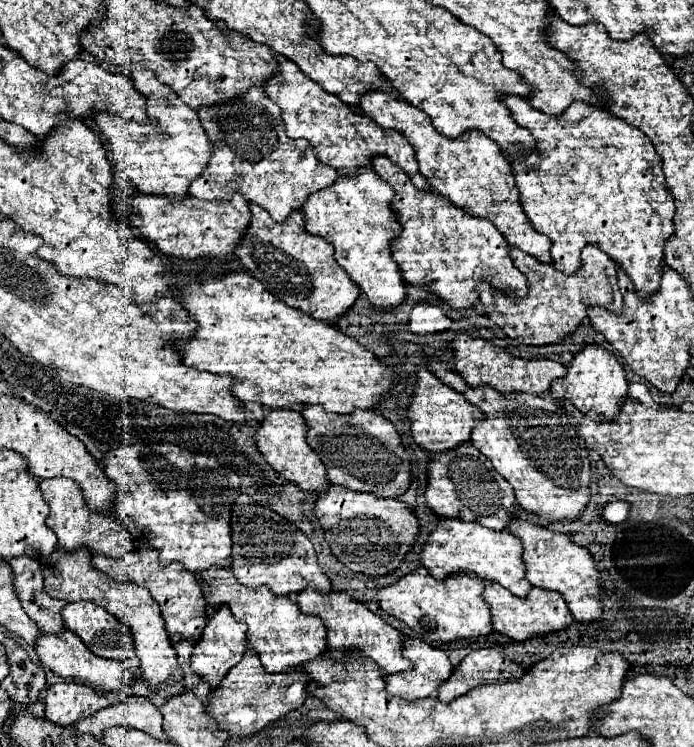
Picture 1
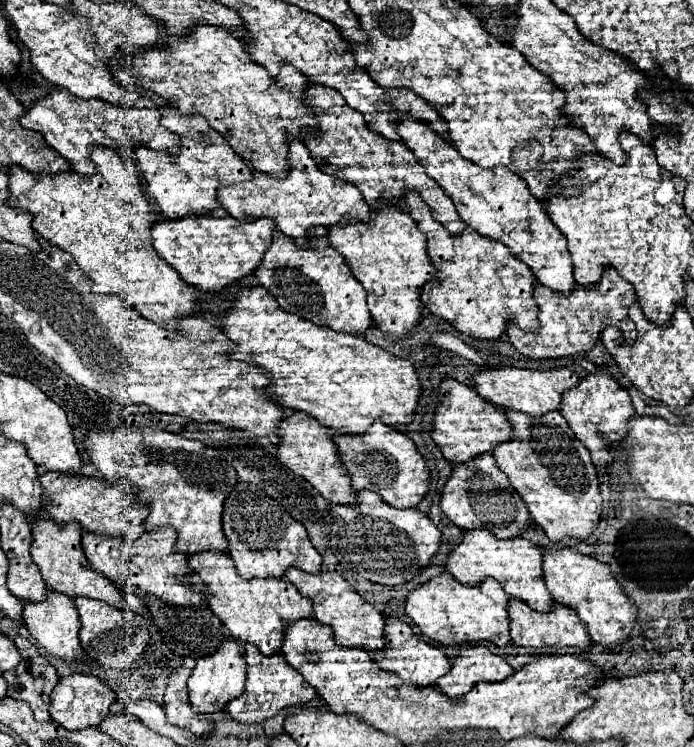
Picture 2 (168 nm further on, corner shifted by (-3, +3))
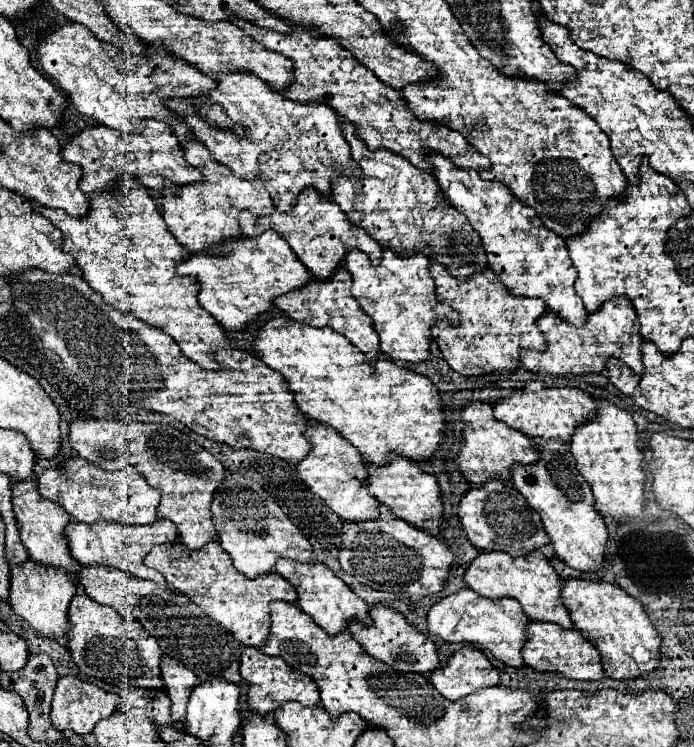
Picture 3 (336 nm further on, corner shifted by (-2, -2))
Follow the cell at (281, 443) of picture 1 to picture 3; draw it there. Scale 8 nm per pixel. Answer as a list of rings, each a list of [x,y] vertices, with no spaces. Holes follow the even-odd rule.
[[[317,423],[305,429],[311,451],[303,461],[297,463],[297,473],[305,481],[305,485],[319,495],[333,513],[337,513],[345,521],[367,521],[379,517],[379,501],[367,491],[367,471],[363,457],[357,449],[345,441],[335,429]]]

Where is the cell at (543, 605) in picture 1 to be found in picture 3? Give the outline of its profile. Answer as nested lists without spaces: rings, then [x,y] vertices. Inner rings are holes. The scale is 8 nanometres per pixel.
[[[529,621],[525,629],[525,637],[527,639],[523,645],[523,659],[529,667],[537,671],[563,673],[567,679],[601,679],[603,677],[599,651],[577,629],[563,629],[555,623]]]

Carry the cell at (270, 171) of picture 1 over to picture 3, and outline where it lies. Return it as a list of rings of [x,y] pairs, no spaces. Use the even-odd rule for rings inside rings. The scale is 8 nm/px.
[[[315,187],[303,189],[297,197],[295,205],[291,207],[291,211],[287,211],[287,213],[273,211],[267,217],[255,217],[251,211],[243,211],[243,213],[239,213],[239,225],[241,225],[241,233],[245,237],[261,235],[267,229],[281,233],[281,237],[289,243],[289,247],[299,257],[299,261],[317,279],[331,277],[335,267],[343,261],[343,255],[347,249],[365,251],[375,265],[381,259],[381,245],[369,233],[363,233],[363,229],[359,229],[357,225],[351,225],[351,221],[347,221],[347,213],[343,213],[339,209],[339,205],[335,205],[333,197],[319,193]]]

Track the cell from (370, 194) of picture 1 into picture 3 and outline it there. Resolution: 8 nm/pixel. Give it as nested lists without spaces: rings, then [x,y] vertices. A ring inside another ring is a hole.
[[[383,247],[379,265],[373,265],[373,261],[369,261],[359,249],[349,249],[345,253],[345,267],[353,277],[351,293],[371,317],[381,341],[381,351],[393,361],[425,361],[429,355],[433,323],[439,319],[449,319],[453,325],[459,323],[459,313],[455,313],[445,301],[437,299],[435,283],[429,275],[429,263],[429,257],[423,253],[403,255],[387,247]]]

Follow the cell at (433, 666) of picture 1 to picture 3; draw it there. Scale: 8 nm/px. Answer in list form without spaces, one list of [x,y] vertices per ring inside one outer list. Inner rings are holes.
[[[375,605],[371,607],[371,619],[373,625],[363,627],[361,623],[351,623],[349,625],[349,633],[353,635],[353,639],[375,659],[391,665],[397,671],[413,671],[413,673],[433,673],[435,669],[439,669],[439,657],[437,657],[437,649],[435,643],[425,637],[423,633],[419,633],[401,613],[383,607],[383,605]]]

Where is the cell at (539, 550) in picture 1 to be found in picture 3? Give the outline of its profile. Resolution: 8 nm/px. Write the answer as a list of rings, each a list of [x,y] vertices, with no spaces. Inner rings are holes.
[[[573,579],[561,581],[561,599],[575,629],[579,629],[601,653],[605,675],[611,679],[635,679],[653,671],[659,663],[661,637],[647,619],[643,605],[613,581]]]

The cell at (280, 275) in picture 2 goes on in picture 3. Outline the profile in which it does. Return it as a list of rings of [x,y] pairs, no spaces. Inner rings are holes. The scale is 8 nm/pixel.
[[[339,265],[329,279],[311,279],[307,285],[293,289],[275,299],[275,305],[291,319],[311,325],[311,327],[331,327],[333,331],[345,335],[367,359],[377,359],[379,353],[379,337],[371,325],[367,313],[363,313],[359,301],[351,295],[351,275]]]

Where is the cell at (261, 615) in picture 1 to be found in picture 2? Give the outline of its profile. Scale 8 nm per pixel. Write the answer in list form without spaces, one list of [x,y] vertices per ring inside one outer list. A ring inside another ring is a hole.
[[[208,550],[208,552],[196,552],[192,556],[188,556],[188,570],[192,574],[196,574],[204,588],[204,596],[208,602],[208,608],[212,608],[212,612],[222,620],[222,624],[230,630],[230,634],[242,642],[250,642],[254,644],[264,656],[272,656],[278,654],[282,640],[284,640],[284,632],[282,632],[282,622],[294,622],[300,618],[312,618],[312,602],[302,596],[300,592],[296,592],[296,586],[284,578],[252,578],[252,580],[244,580],[242,576],[238,576],[232,558],[226,552],[218,552],[218,550]]]

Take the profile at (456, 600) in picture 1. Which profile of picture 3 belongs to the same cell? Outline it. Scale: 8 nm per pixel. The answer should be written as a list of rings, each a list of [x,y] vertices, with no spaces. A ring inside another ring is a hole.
[[[465,587],[453,595],[443,597],[441,601],[433,603],[427,613],[427,629],[429,635],[441,637],[449,643],[477,643],[493,653],[495,659],[503,661],[511,667],[521,667],[523,657],[523,641],[525,641],[525,627],[529,617],[523,613],[521,605],[515,599],[485,599],[477,595],[473,589]]]

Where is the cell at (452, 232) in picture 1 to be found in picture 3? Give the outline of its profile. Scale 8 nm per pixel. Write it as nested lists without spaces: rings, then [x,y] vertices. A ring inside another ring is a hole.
[[[431,263],[429,273],[437,285],[441,301],[447,301],[459,313],[459,325],[451,325],[441,319],[433,325],[433,339],[437,341],[445,361],[461,375],[485,375],[515,371],[519,361],[519,349],[547,349],[543,333],[539,333],[535,321],[547,311],[545,301],[537,297],[515,297],[507,293],[503,281],[493,269],[483,269],[475,277],[459,281],[447,273],[445,265]]]

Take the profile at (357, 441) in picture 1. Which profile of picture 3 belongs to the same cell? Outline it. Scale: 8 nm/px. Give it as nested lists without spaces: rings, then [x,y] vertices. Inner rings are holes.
[[[395,453],[387,455],[385,465],[375,465],[375,463],[367,461],[365,469],[369,473],[369,479],[367,479],[369,491],[373,493],[373,497],[379,503],[387,505],[399,519],[437,535],[439,525],[441,525],[443,507],[441,507],[441,493],[439,493],[439,485],[437,485],[435,475],[425,473],[419,467],[419,463],[405,459],[401,455],[395,455]]]

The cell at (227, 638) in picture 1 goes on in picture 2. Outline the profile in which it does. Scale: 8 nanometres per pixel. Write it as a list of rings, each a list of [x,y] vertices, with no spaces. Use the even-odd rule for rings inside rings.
[[[224,642],[224,648],[220,648],[220,652],[196,660],[192,676],[188,678],[188,696],[196,714],[224,712],[226,704],[238,698],[244,690],[246,690],[246,662],[244,644],[240,642]]]

